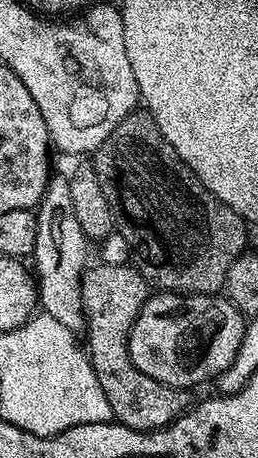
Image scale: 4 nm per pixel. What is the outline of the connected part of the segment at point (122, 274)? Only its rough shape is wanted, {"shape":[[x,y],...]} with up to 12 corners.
{"shape":[[133,264],[82,274],[84,348],[113,420],[163,429],[192,404],[132,363],[148,296]]}

